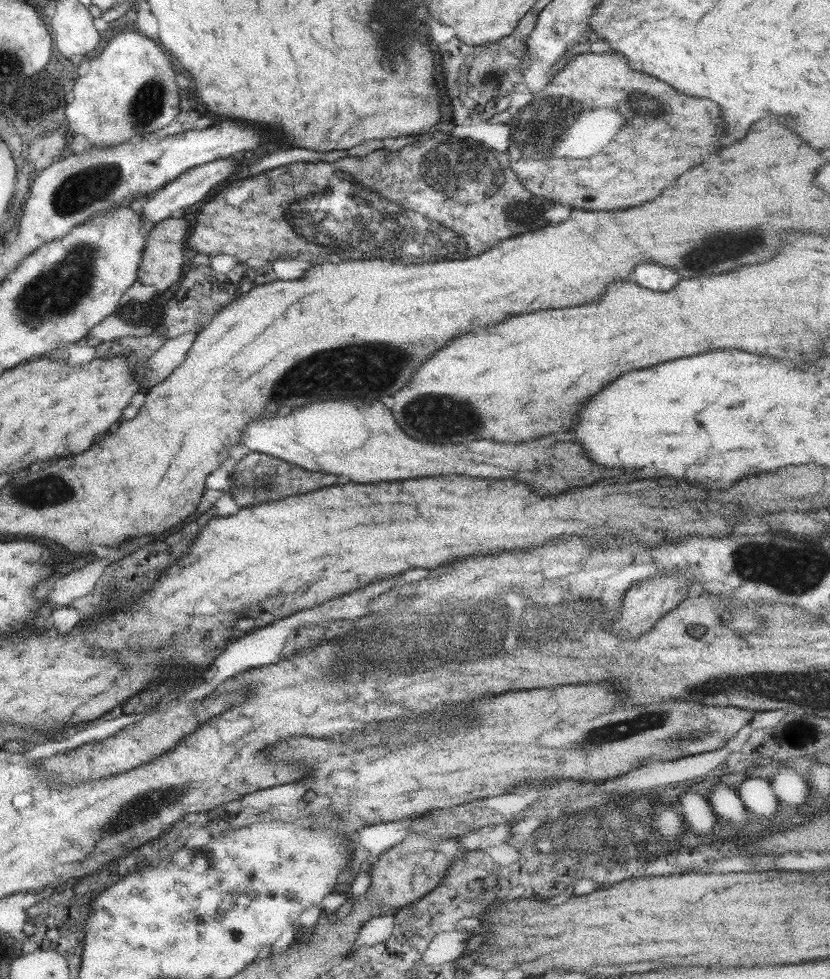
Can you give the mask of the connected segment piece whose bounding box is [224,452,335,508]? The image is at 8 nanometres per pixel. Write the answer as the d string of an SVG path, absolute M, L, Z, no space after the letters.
M250 452L236 462L230 481L232 482L231 486L224 492L231 494L235 504L239 508L243 508L261 504L261 502L281 500L283 496L291 496L291 494L305 494L305 492L317 490L321 486L331 486L335 482L335 476L321 474L321 472L309 472L284 460Z

